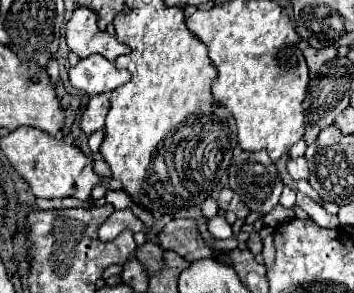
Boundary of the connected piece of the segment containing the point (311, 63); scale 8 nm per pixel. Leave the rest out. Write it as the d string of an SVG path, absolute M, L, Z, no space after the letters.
M307 46L307 48L303 50L303 56L305 56L305 60L307 60L307 66L309 66L311 74L315 74L325 62L329 62L329 58L335 58L335 54L337 54L337 48L333 48L333 46L321 48L321 50L315 50L315 48Z

